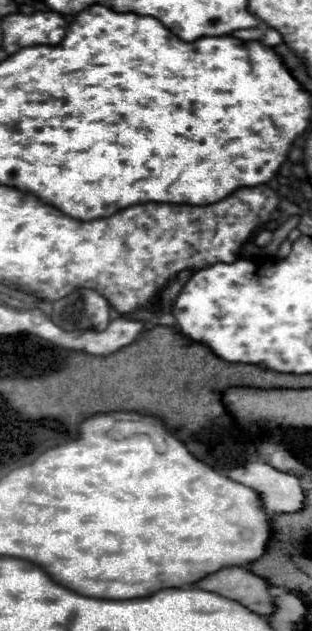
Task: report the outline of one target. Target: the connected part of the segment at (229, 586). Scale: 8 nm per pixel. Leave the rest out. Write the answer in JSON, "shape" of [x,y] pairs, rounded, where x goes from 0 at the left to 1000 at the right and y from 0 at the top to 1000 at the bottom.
{"shape":[[[715,899],[676,911],[657,911],[625,930],[747,949],[824,975],[862,975],[875,968],[869,930],[849,918],[785,905],[785,899]]]}

